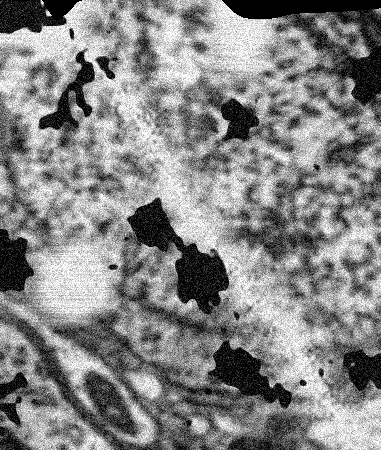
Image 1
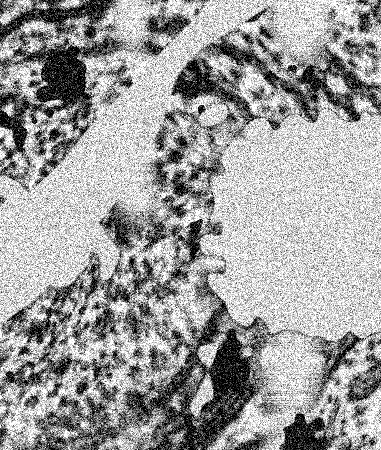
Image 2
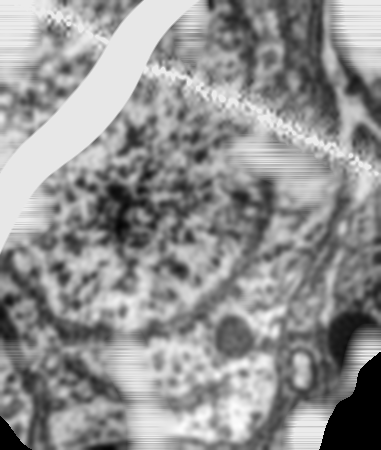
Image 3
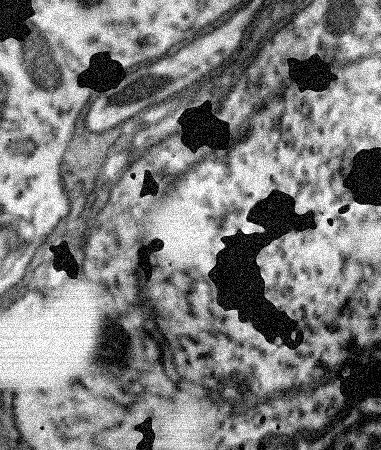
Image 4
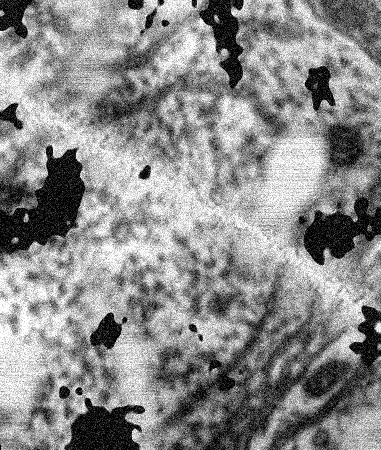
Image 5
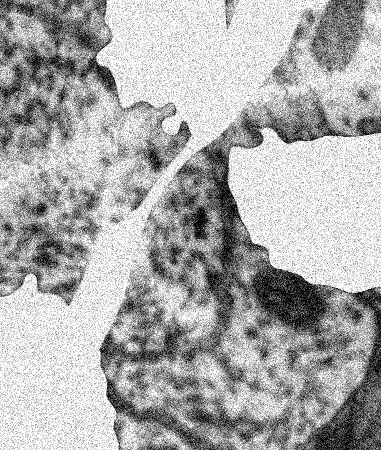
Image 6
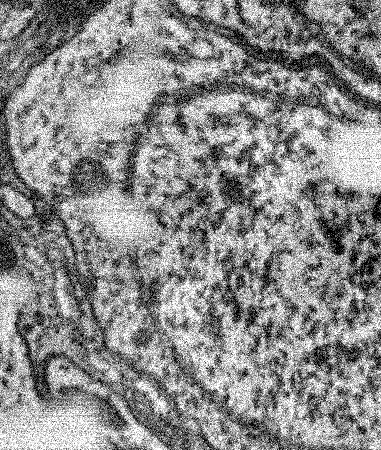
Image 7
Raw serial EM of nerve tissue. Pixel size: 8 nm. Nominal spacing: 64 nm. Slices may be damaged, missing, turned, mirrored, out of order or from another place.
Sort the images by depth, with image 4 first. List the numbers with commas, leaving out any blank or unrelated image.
4, 6, 5, 7, 3, 1, 2

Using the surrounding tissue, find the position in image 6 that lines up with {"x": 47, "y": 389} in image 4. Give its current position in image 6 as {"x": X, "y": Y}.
{"x": 338, "y": 354}

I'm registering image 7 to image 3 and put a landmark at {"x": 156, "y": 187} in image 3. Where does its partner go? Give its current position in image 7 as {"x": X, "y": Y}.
{"x": 227, "y": 246}

